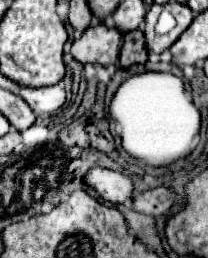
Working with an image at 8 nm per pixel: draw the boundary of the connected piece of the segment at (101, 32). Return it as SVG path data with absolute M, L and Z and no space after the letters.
M102 22L92 26L94 30L84 30L80 38L72 42L72 56L78 62L98 62L114 64L118 60L122 34L118 28L108 28Z

